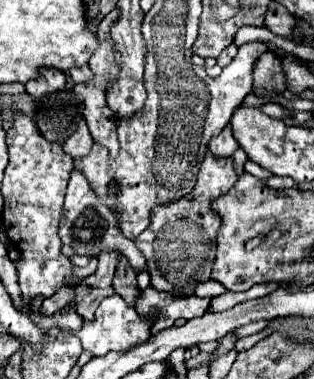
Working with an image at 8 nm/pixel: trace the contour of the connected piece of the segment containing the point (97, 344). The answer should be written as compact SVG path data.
M113 294L99 304L95 312L95 320L83 322L83 328L77 334L85 350L89 350L93 356L105 356L107 352L113 352L113 350L123 352L135 344L141 344L141 340L147 340L151 336L151 324L153 324L151 314L147 316L139 314L135 308L127 306L119 294Z

